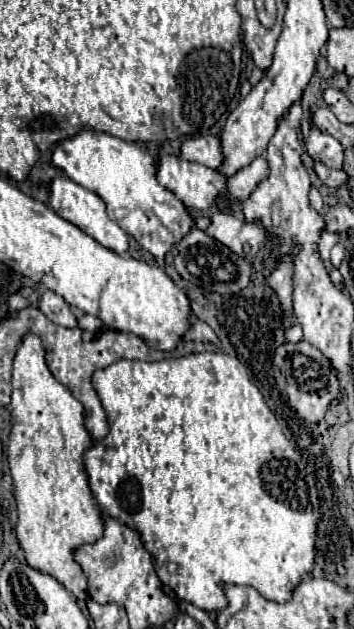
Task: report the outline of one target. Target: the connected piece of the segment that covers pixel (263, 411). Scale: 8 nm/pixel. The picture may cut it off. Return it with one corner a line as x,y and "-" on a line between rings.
209,351
153,361
153,363
123,359
105,369
97,369
91,377
91,383
101,399
101,405
109,421
109,433
83,453
85,473
89,479
91,493
105,515
139,531
145,549
155,559
155,571
163,581
163,585
171,587
179,599
207,613
217,613
225,607
227,599
221,589
223,583
249,585
255,587
265,599
275,603
285,603
285,599
293,595
293,587
297,587
297,583
305,575
309,575
315,563
315,535
317,535
317,519
321,515
319,497
317,497
315,479
307,475
305,469
301,469
301,455
297,447
283,435
281,425
277,423
273,411
267,407
257,385
249,379
247,369
241,365
241,361
227,353
209,353

